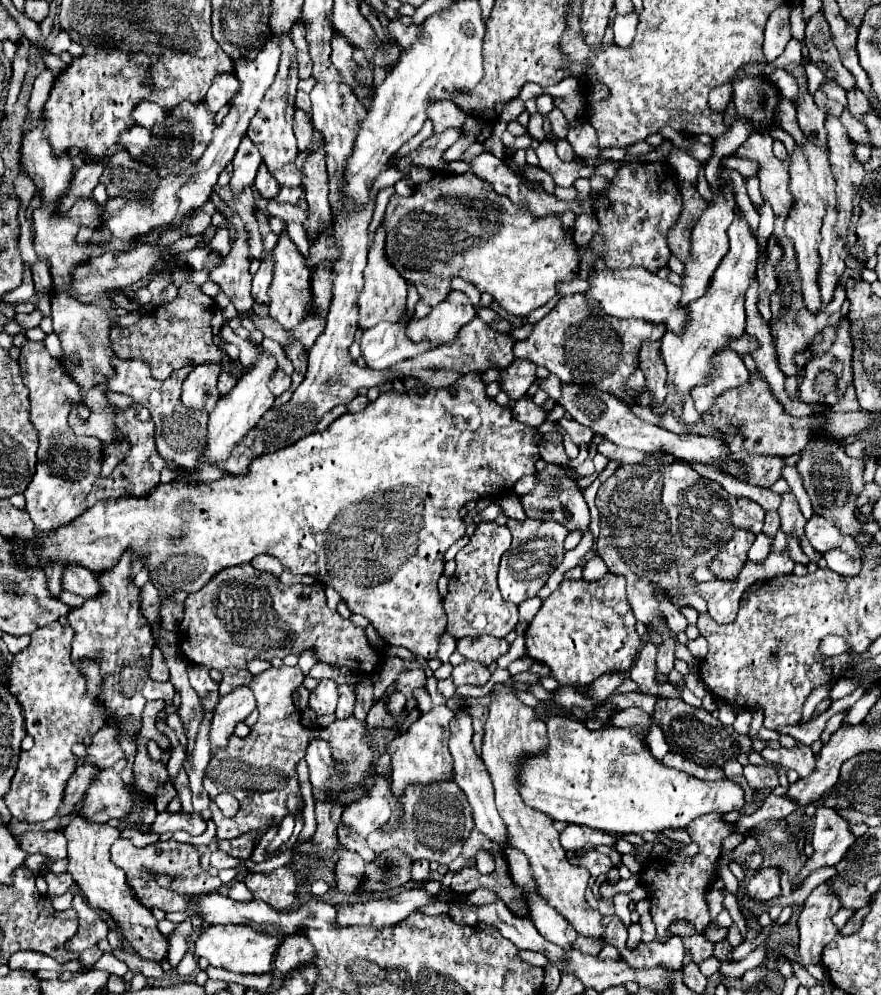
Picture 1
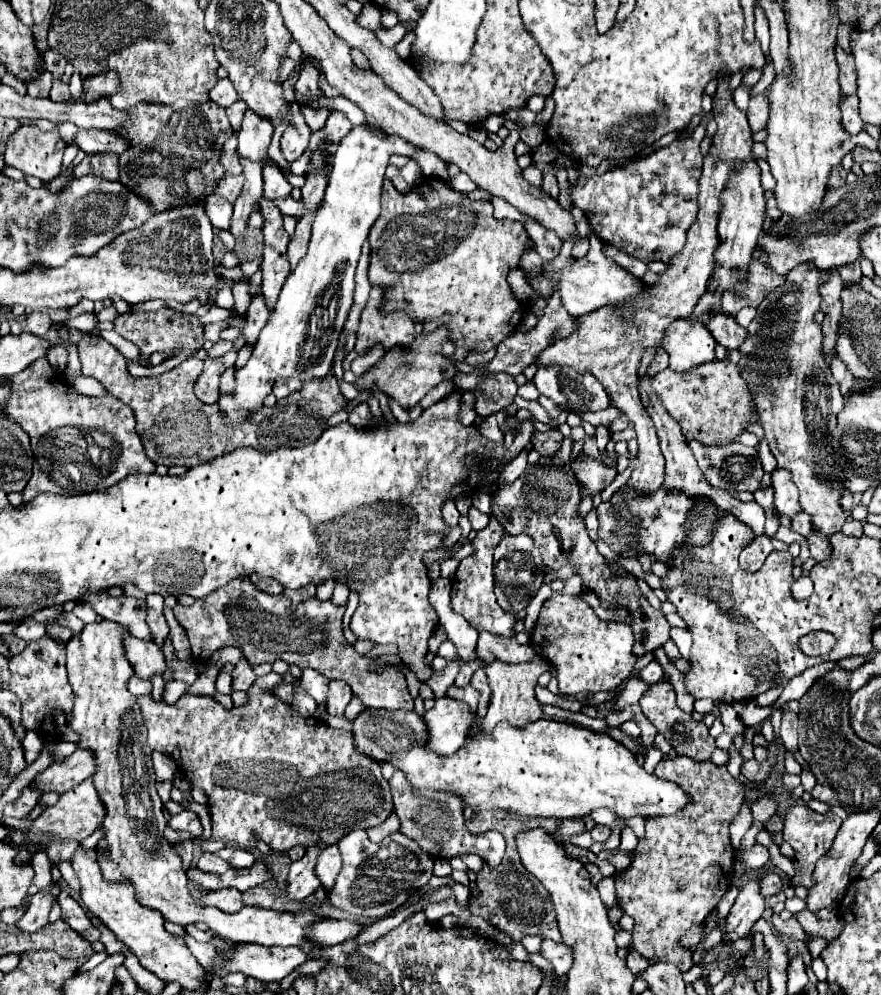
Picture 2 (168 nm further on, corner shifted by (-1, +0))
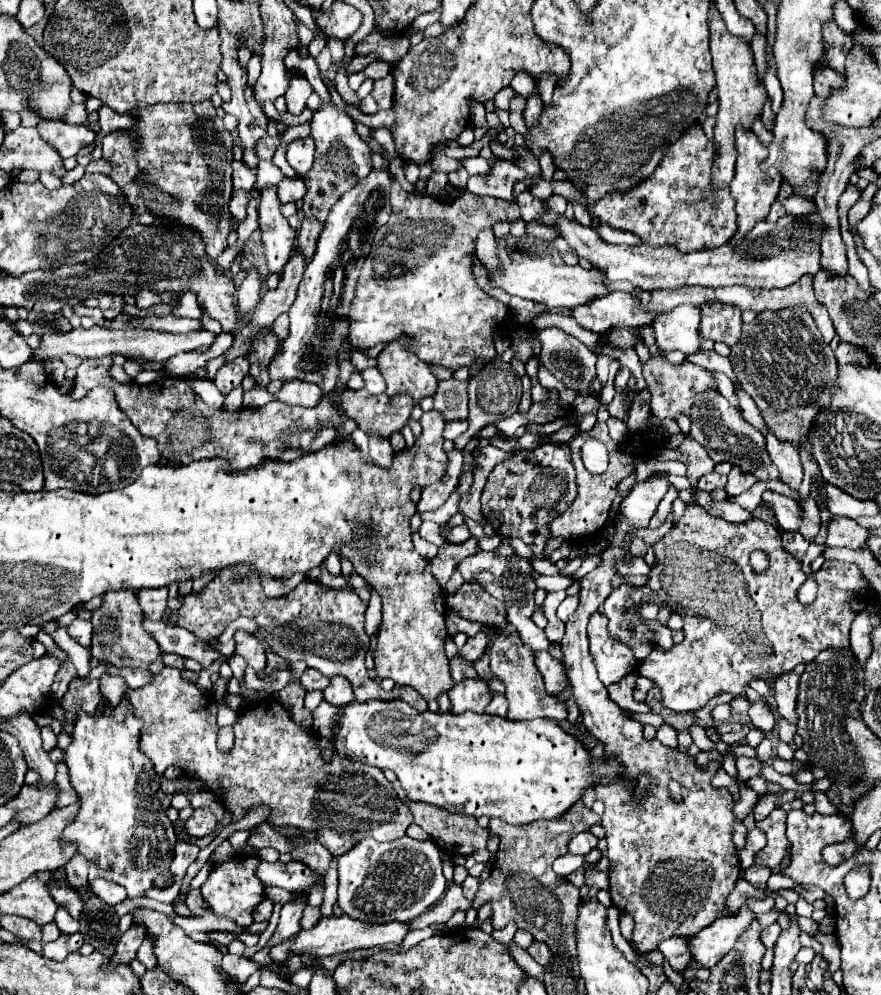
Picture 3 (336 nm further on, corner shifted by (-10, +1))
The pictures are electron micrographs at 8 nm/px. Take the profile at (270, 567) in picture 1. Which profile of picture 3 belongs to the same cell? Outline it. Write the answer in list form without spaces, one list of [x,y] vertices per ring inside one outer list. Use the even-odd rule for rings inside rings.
[[[294,574],[292,578],[264,578],[262,586],[268,596],[284,596],[290,594],[304,578],[304,574]]]

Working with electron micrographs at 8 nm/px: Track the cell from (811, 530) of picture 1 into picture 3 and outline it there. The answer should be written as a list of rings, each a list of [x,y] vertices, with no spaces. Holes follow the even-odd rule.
[[[766,490],[762,494],[762,502],[766,502],[770,506],[770,510],[774,512],[778,524],[784,528],[784,530],[798,530],[800,526],[800,516],[802,516],[802,510],[798,506],[798,502],[794,498],[788,498],[788,496],[782,496],[782,494],[776,494],[772,490]]]

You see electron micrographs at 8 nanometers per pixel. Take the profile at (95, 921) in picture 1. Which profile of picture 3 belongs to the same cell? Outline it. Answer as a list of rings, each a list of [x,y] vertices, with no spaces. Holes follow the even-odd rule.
[[[52,880],[50,882],[50,896],[54,898],[54,902],[62,908],[68,910],[68,914],[72,918],[80,918],[80,912],[82,912],[82,900],[76,892],[72,892],[72,888],[64,882],[64,880]]]

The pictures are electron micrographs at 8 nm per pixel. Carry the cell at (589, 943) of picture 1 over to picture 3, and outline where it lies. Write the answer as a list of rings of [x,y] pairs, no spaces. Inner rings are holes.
[[[532,942],[530,948],[528,948],[528,954],[530,954],[538,964],[542,964],[542,966],[552,960],[552,952],[550,952],[548,946],[542,944],[542,942]]]

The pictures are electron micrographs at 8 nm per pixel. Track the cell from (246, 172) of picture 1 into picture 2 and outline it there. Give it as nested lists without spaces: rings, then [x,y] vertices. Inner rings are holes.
[[[251,109],[245,113],[241,131],[237,133],[239,145],[237,145],[237,155],[241,159],[249,161],[267,161],[267,149],[271,145],[271,123],[259,115],[255,115]]]

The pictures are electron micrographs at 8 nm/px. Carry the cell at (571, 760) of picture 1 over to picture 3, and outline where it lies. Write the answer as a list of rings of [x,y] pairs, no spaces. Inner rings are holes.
[[[370,700],[340,708],[332,730],[342,758],[392,770],[410,802],[426,802],[476,818],[486,814],[518,826],[562,816],[582,798],[586,786],[620,774],[616,760],[592,760],[574,736],[546,718],[510,722],[502,716],[472,712],[416,712],[402,700]]]

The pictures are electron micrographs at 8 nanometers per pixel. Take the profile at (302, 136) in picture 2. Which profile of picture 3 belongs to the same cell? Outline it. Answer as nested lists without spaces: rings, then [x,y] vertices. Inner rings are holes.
[[[312,138],[294,140],[294,142],[288,146],[286,158],[288,158],[288,164],[296,170],[296,176],[298,176],[298,178],[302,178],[302,176],[312,168],[312,152],[314,152]]]

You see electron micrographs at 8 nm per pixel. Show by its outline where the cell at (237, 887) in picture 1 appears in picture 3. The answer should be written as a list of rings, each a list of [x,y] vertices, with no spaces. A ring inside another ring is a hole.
[[[240,856],[226,860],[224,864],[216,864],[204,882],[204,902],[214,914],[224,914],[232,918],[240,928],[248,928],[252,924],[252,910],[264,900],[264,884],[256,876],[258,856]]]

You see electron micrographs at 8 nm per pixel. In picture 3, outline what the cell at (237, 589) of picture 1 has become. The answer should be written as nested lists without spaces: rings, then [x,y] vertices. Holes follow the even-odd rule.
[[[244,564],[244,576],[238,574],[234,568],[224,568],[216,574],[216,578],[202,588],[198,594],[188,594],[182,600],[182,608],[178,610],[176,626],[190,630],[200,640],[216,638],[226,630],[226,624],[248,616],[254,618],[260,626],[258,638],[262,640],[264,648],[270,648],[284,660],[304,660],[310,668],[320,670],[324,676],[344,676],[350,680],[352,692],[358,702],[368,700],[394,700],[406,698],[410,692],[410,704],[416,706],[418,712],[426,712],[426,700],[412,688],[400,686],[400,690],[384,692],[378,682],[374,682],[364,666],[366,650],[370,638],[364,630],[364,612],[366,602],[358,598],[352,588],[328,588],[318,582],[304,580],[290,592],[290,596],[282,598],[268,598],[260,584],[260,574],[252,564]]]

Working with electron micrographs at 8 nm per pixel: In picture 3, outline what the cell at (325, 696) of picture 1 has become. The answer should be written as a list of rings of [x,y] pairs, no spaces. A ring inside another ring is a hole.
[[[306,668],[304,674],[302,674],[302,686],[310,692],[310,690],[322,690],[328,686],[328,678],[324,674],[320,674],[318,670],[312,670],[312,668]]]

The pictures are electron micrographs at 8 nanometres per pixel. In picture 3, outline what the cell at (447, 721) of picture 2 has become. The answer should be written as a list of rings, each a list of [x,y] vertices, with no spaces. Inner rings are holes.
[[[462,680],[448,692],[452,712],[484,712],[492,700],[492,690],[484,680]]]

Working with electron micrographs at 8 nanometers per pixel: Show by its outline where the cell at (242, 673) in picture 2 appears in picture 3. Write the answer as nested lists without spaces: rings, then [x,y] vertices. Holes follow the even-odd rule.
[[[238,630],[234,634],[234,640],[236,640],[236,654],[246,658],[248,666],[252,666],[252,668],[266,668],[264,646],[260,644],[260,640],[254,634]]]

